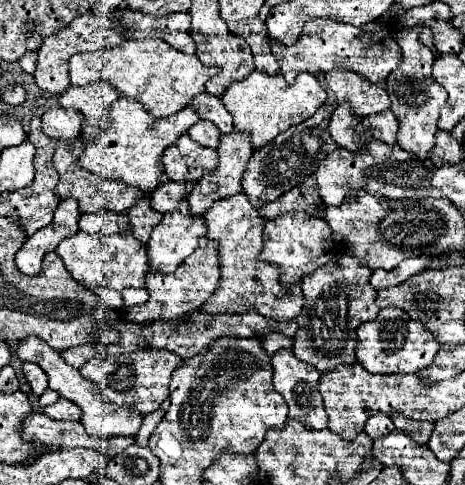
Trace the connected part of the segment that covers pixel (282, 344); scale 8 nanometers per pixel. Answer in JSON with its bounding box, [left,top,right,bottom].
[260,332,292,356]

